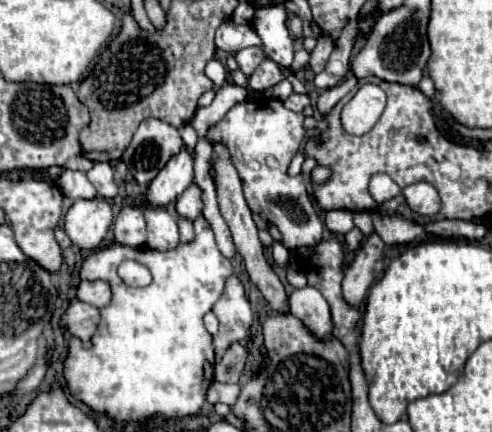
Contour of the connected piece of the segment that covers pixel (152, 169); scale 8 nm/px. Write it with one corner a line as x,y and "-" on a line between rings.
147,118
139,124
131,144
119,160
127,164
127,170
141,186
147,186
181,148
183,142
177,128
157,118

